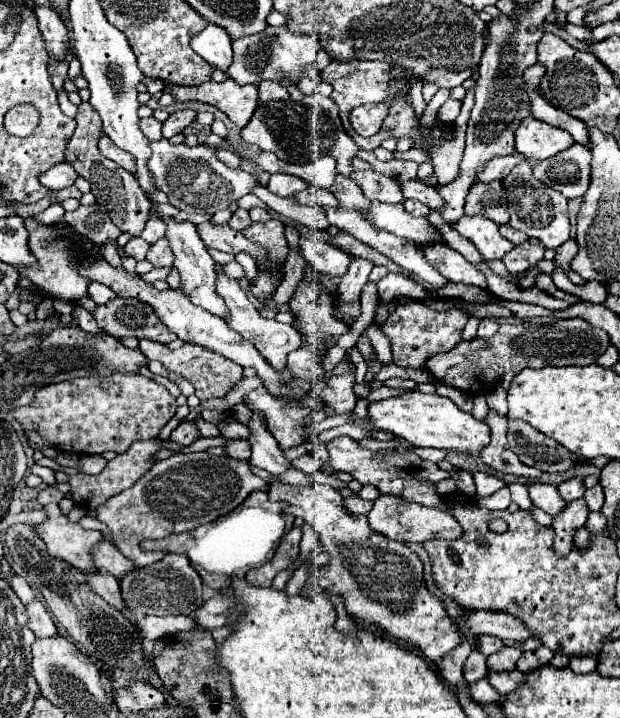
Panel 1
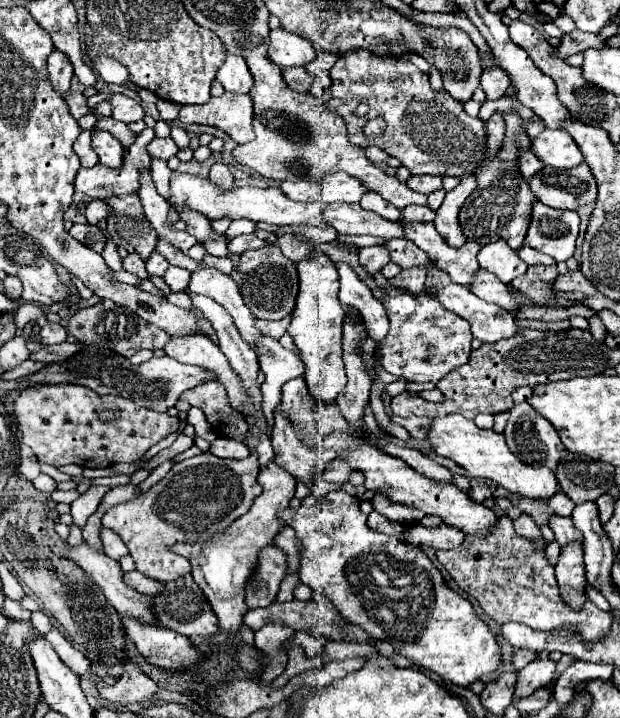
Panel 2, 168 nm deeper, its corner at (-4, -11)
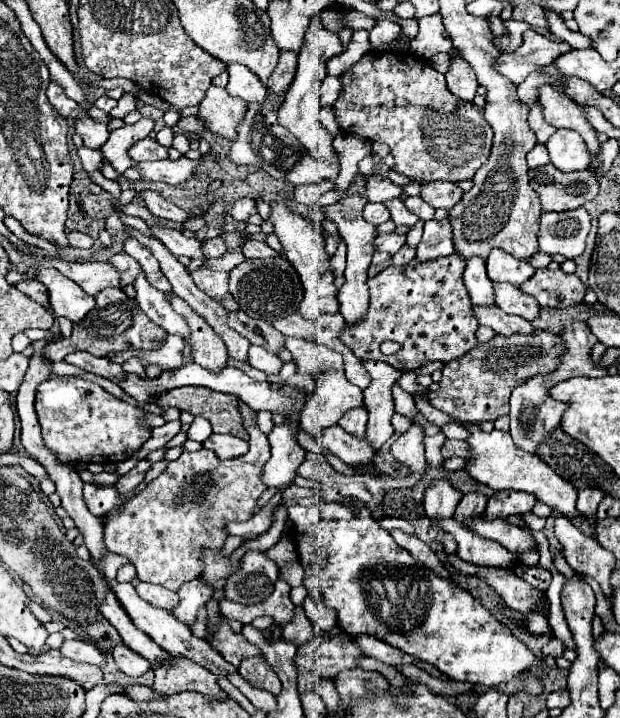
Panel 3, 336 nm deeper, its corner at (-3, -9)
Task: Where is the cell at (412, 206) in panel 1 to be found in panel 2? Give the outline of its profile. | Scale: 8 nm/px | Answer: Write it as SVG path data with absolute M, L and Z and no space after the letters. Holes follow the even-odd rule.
M408 205L402 211L402 219L406 223L430 223L430 221L434 221L434 211L430 207L422 207L422 205Z

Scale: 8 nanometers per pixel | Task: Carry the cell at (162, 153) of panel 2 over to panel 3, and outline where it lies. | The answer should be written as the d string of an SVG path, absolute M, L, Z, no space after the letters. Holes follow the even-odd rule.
M147 137L137 141L135 145L129 147L129 157L133 161L157 161L157 159L167 159L167 147L161 147L155 139Z

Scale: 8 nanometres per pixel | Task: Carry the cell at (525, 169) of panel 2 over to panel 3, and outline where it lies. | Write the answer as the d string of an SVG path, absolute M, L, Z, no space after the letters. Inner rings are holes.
M537 143L529 153L527 153L527 163L529 167L541 167L541 165L547 165L549 163L549 153L547 153L547 147Z

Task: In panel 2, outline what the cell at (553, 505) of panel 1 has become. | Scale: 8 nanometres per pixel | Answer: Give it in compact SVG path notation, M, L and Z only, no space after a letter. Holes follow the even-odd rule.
M554 513L554 515L550 515L550 523L548 525L554 531L556 541L560 543L560 547L564 547L570 541L582 541L580 539L580 531L576 531L576 527L574 527L570 517L560 517L560 515Z

